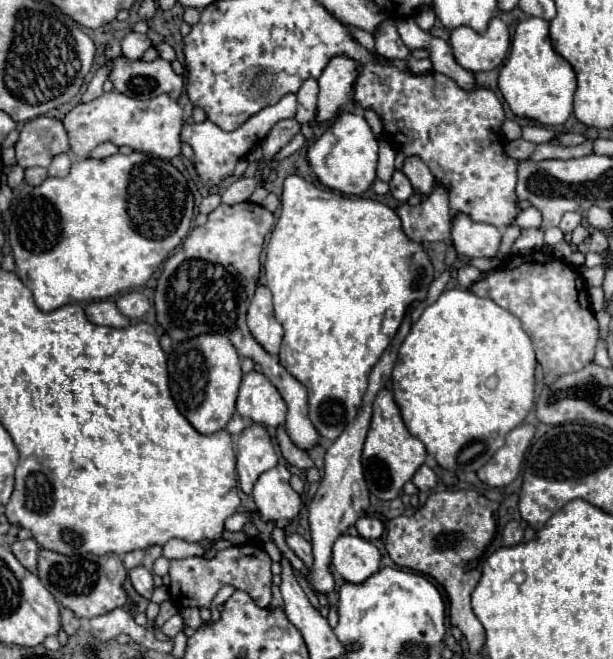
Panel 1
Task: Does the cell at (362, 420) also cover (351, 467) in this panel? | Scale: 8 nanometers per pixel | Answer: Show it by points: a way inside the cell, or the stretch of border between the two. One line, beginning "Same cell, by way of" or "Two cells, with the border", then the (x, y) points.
Same cell, by way of (355, 444)

